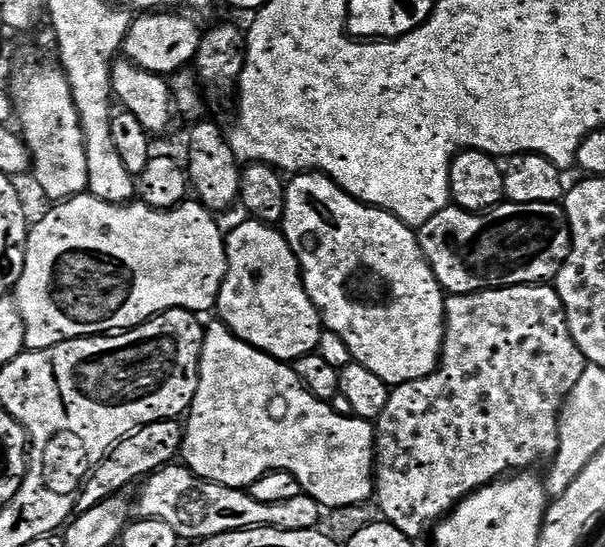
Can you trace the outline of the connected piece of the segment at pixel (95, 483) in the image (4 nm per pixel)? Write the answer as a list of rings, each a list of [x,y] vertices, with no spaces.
[[[170,419],[168,421],[156,421],[150,425],[145,425],[141,429],[137,429],[130,437],[125,437],[119,444],[113,446],[109,450],[108,455],[94,467],[92,473],[85,478],[79,492],[75,497],[75,509],[77,513],[86,513],[91,511],[91,507],[95,507],[99,503],[103,503],[109,497],[116,497],[128,487],[132,481],[140,482],[149,476],[150,473],[156,473],[158,469],[164,469],[170,464],[181,452],[181,438],[183,436],[183,425],[180,420]]]

